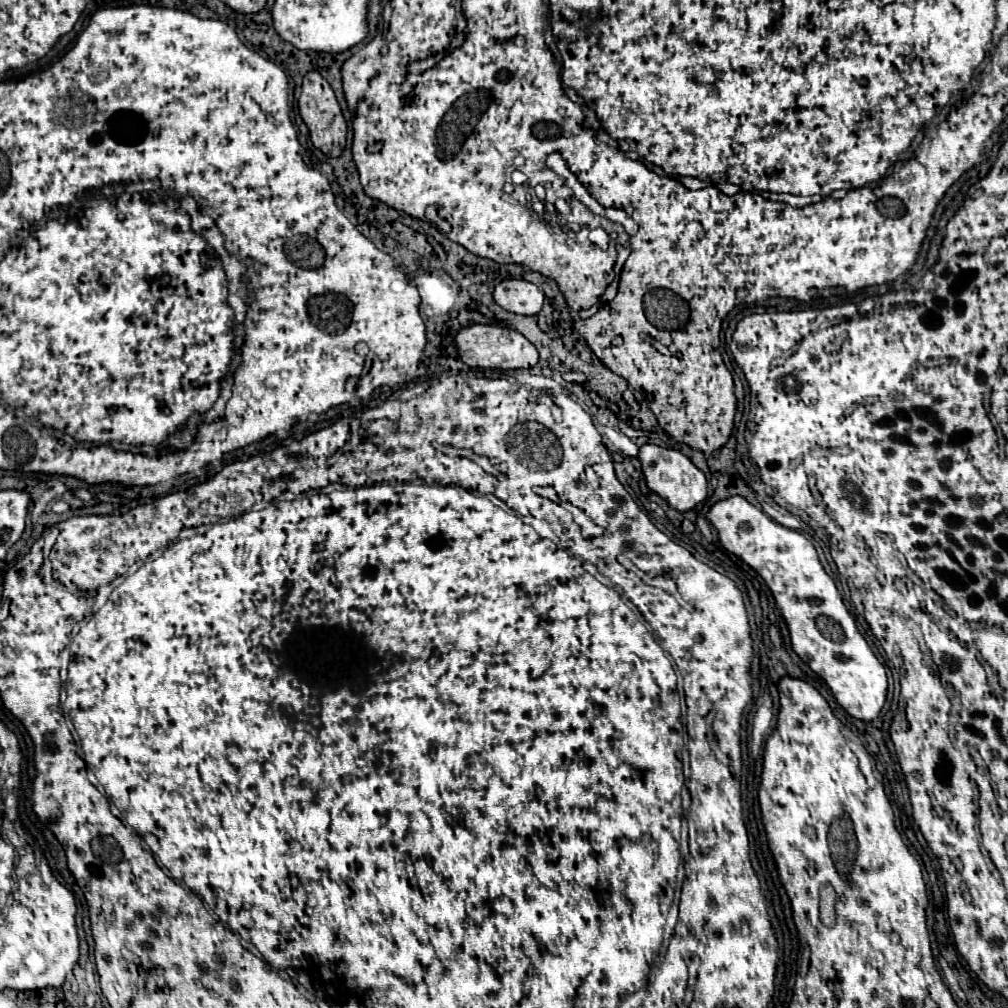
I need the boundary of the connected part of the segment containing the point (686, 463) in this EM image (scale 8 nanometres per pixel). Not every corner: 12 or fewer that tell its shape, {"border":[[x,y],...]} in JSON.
{"border":[[675,449],[639,451],[647,487],[679,513],[707,499],[705,475]]}

